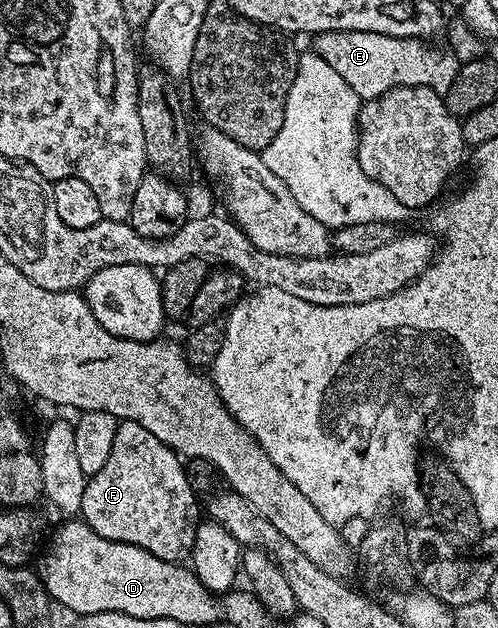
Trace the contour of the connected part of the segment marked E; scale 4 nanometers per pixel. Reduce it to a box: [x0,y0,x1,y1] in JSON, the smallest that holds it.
[312,31,460,101]

